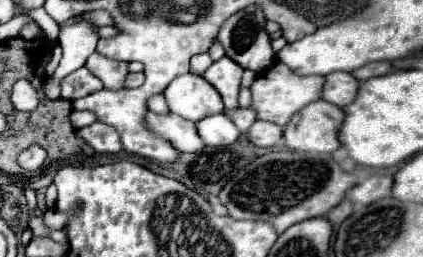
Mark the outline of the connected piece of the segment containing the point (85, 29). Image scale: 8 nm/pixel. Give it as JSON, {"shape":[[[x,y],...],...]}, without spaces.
{"shape":[[[79,20],[79,22],[73,22],[73,24],[67,24],[61,28],[61,34],[59,34],[59,44],[63,48],[63,58],[55,70],[55,74],[43,84],[43,92],[47,98],[55,100],[61,96],[61,88],[59,88],[59,82],[75,72],[77,68],[85,66],[85,60],[87,56],[91,56],[95,52],[95,46],[97,46],[97,26],[89,20]]]}

